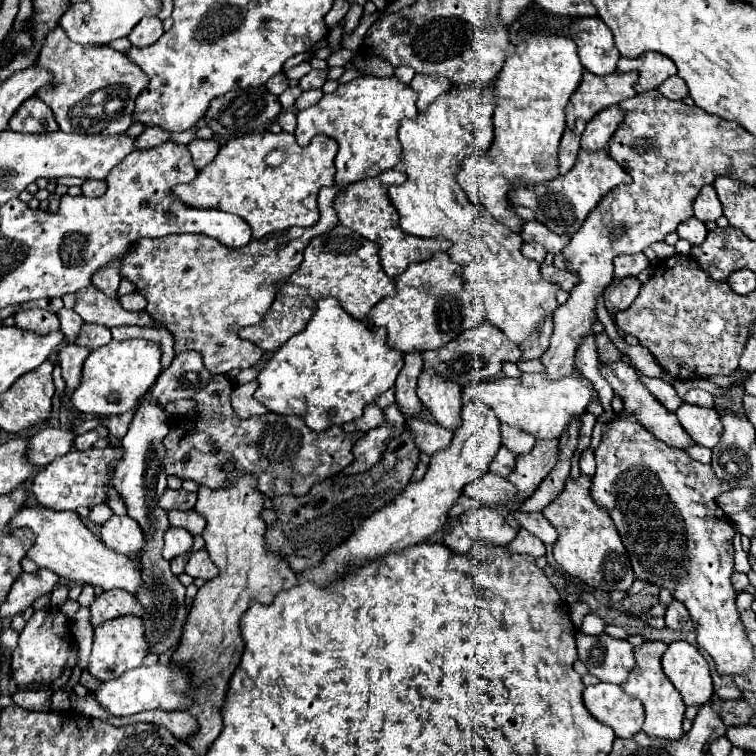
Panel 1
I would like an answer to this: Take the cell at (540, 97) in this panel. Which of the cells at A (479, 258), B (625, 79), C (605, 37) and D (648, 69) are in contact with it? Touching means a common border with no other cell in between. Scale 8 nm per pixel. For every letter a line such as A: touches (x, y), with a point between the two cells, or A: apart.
A: touches (484, 150)
B: touches (569, 99)
C: touches (577, 52)
D: apart

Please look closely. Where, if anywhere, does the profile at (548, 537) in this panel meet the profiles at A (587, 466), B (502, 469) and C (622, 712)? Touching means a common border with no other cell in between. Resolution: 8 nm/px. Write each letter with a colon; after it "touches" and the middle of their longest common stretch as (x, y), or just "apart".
A: apart
B: apart
C: apart

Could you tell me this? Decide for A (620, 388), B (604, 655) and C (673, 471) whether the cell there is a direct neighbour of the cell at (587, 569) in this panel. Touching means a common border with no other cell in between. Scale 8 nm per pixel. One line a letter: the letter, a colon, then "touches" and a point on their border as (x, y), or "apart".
A: apart
B: apart
C: touches (614, 525)

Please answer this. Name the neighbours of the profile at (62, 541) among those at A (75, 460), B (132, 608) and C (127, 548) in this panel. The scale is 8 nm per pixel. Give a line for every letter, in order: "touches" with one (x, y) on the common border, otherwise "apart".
A: touches (53, 509)
B: touches (120, 588)
C: touches (113, 549)

